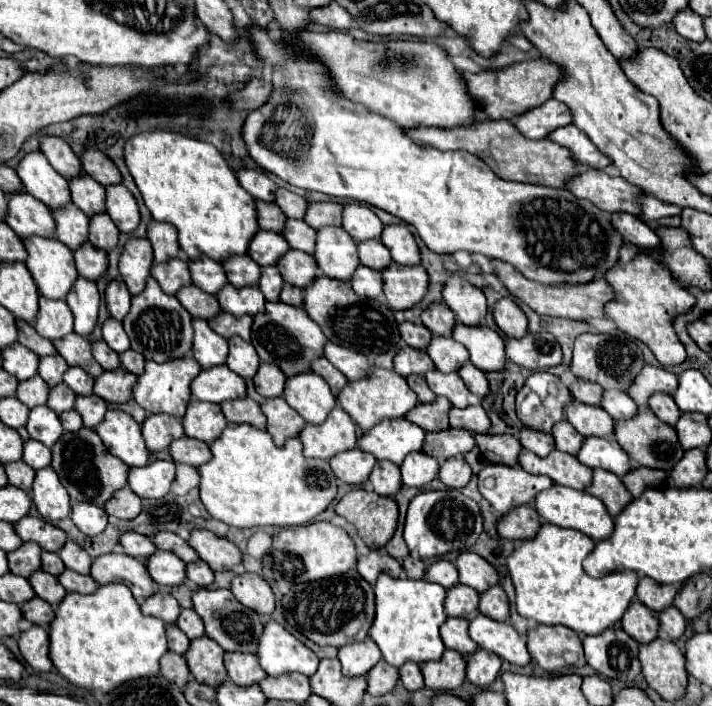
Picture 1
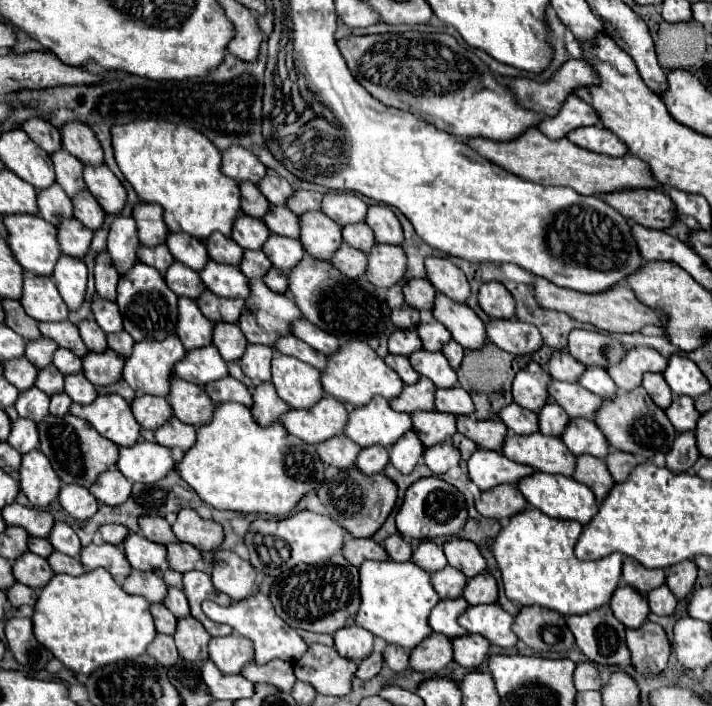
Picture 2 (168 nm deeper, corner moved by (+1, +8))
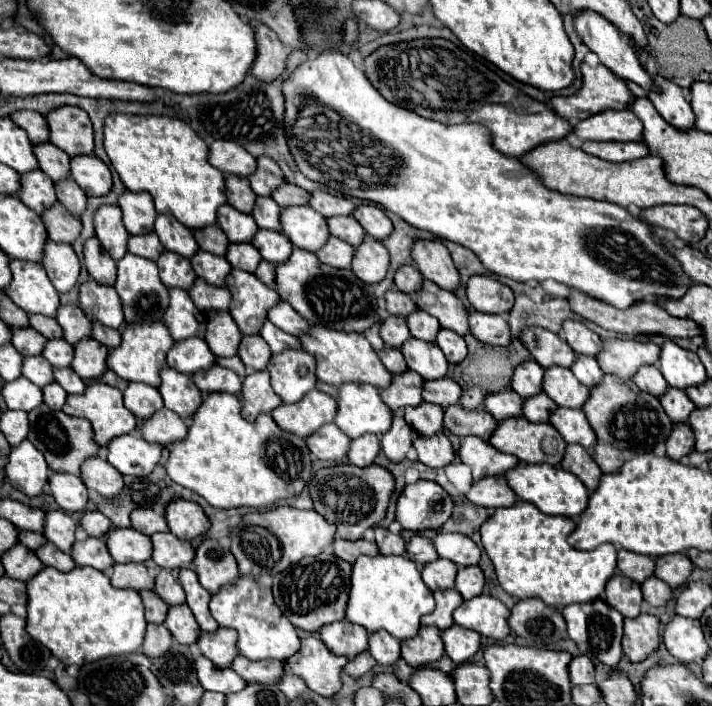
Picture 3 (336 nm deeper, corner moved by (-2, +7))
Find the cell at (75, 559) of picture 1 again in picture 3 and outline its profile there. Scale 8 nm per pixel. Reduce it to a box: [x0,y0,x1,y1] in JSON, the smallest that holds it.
[44,511,76,553]

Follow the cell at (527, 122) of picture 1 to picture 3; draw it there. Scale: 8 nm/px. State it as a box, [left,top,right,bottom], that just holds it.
[574,111,642,141]

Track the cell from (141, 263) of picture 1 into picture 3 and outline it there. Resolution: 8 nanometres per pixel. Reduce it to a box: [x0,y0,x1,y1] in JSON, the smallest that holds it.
[94,205,128,261]

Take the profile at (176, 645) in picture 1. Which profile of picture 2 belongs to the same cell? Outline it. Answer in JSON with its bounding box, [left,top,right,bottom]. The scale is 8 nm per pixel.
[151,604,177,634]

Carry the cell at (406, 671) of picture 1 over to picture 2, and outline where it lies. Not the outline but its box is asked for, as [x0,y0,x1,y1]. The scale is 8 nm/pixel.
[383,646,409,672]

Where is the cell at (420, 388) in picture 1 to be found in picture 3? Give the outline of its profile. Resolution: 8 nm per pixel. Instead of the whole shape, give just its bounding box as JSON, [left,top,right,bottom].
[376,347,408,373]

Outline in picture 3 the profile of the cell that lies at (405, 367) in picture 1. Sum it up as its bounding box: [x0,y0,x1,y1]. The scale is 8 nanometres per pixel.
[380,315,410,347]

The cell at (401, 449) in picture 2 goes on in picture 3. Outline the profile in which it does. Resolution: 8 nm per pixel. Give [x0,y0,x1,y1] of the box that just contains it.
[380,413,414,463]

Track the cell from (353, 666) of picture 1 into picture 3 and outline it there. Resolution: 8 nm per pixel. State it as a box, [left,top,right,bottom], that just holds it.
[320,619,368,659]

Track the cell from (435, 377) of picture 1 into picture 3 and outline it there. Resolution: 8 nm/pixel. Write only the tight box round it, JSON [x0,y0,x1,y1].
[400,337,448,379]

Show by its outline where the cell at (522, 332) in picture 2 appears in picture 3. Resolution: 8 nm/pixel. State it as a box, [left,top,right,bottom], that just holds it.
[468,311,510,345]

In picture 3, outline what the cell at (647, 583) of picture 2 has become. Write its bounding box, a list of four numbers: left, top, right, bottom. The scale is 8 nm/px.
[618,549,654,583]

